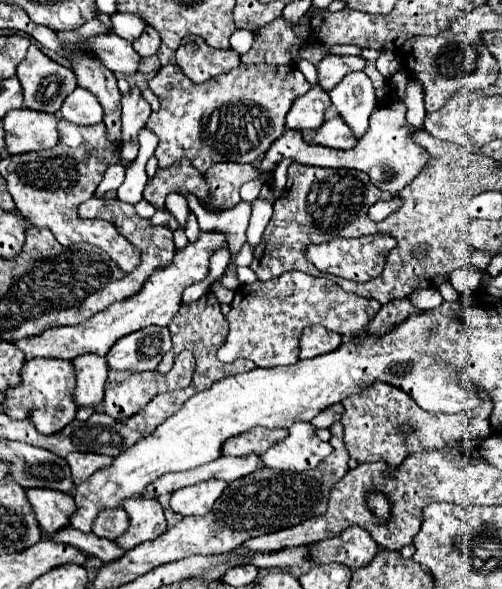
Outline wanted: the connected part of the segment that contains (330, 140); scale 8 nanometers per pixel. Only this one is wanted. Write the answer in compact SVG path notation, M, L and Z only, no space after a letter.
M333 115L329 117L317 131L315 135L315 143L321 143L325 147L333 147L333 149L353 149L357 139L353 139L353 131L351 127L341 119L341 115Z

